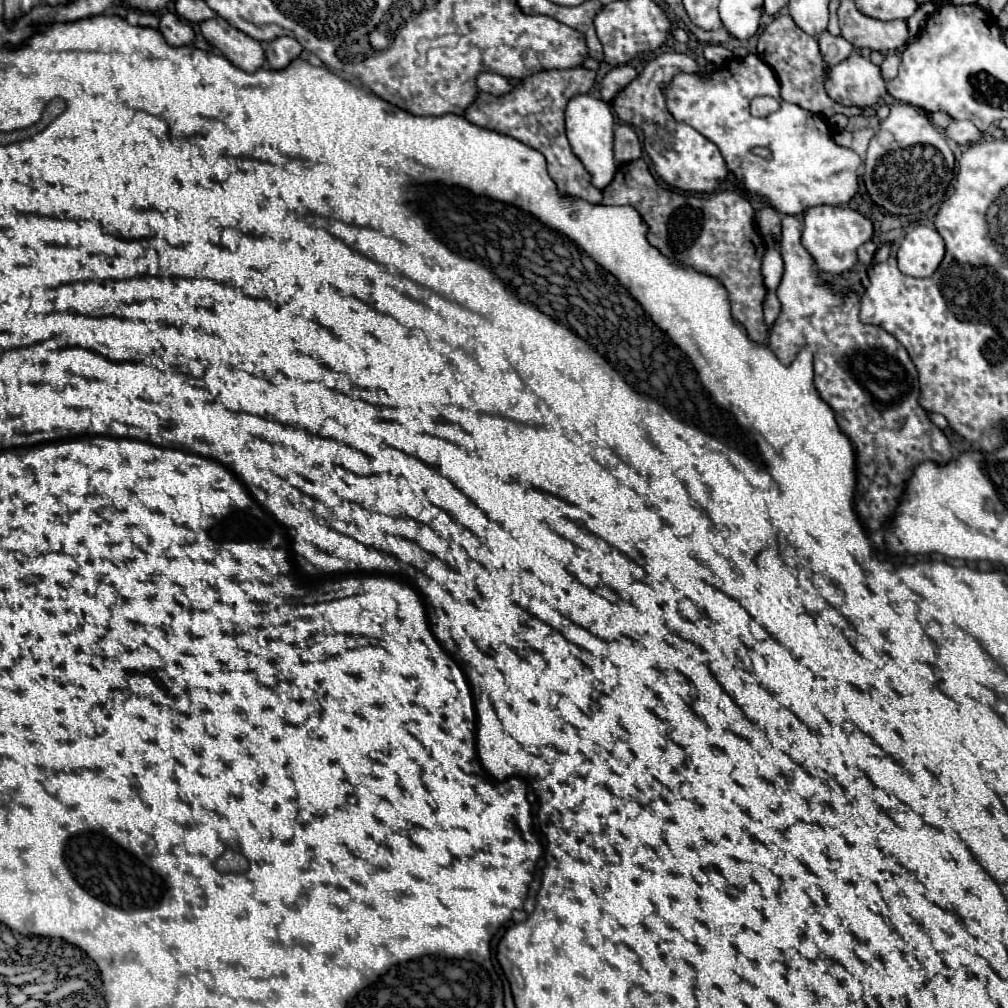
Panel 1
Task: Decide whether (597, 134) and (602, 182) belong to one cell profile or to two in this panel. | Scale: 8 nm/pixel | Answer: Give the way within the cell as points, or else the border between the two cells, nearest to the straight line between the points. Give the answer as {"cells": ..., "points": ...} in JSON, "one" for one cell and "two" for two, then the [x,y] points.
{"cells":"one","points":[[600,158]]}

